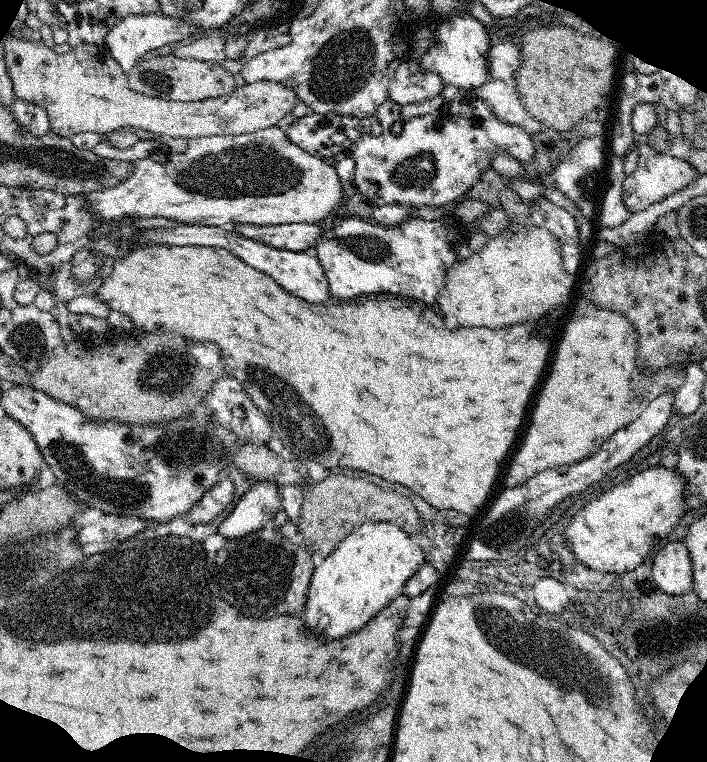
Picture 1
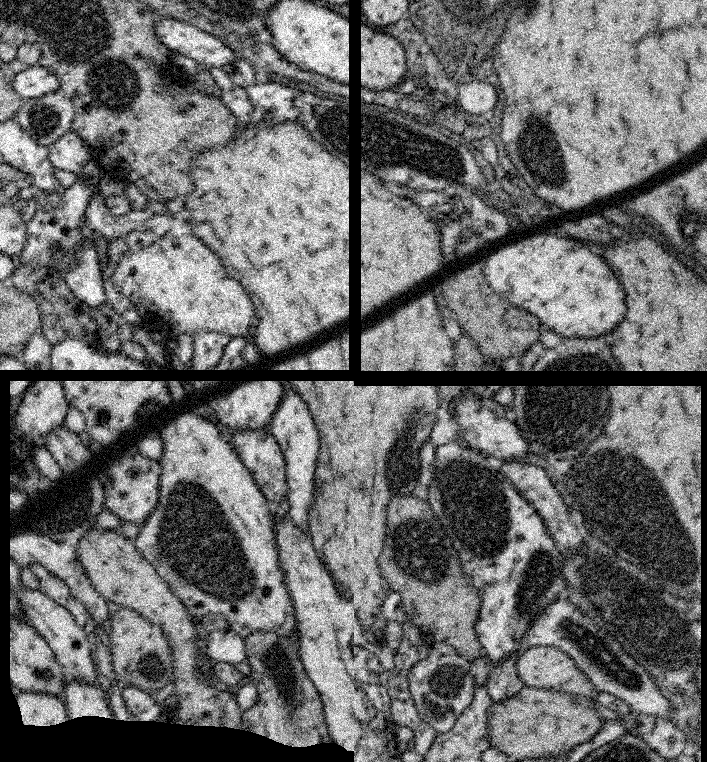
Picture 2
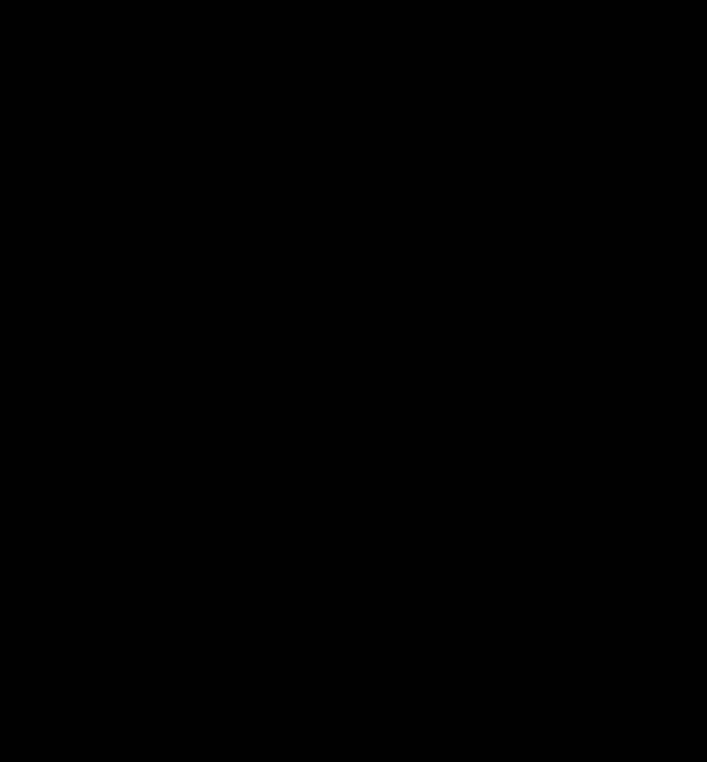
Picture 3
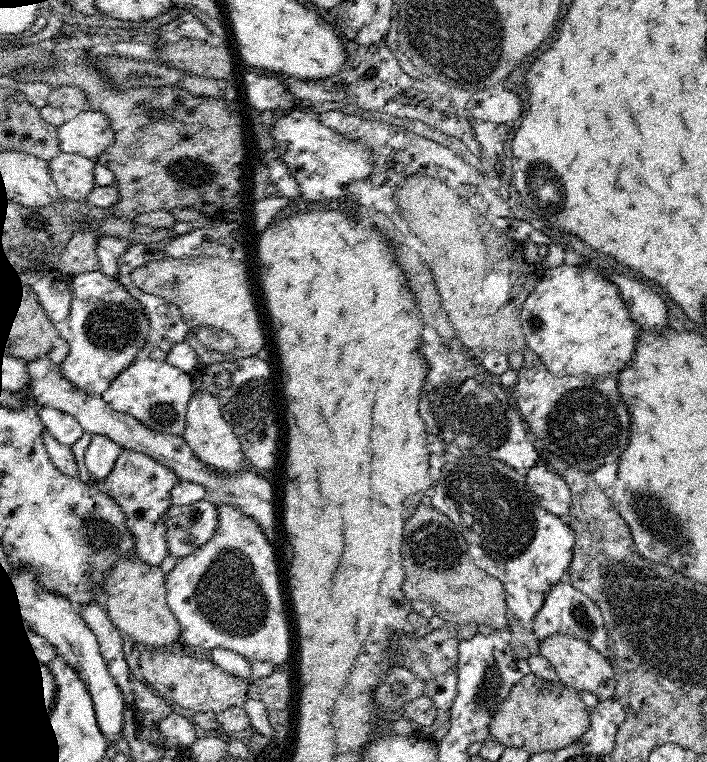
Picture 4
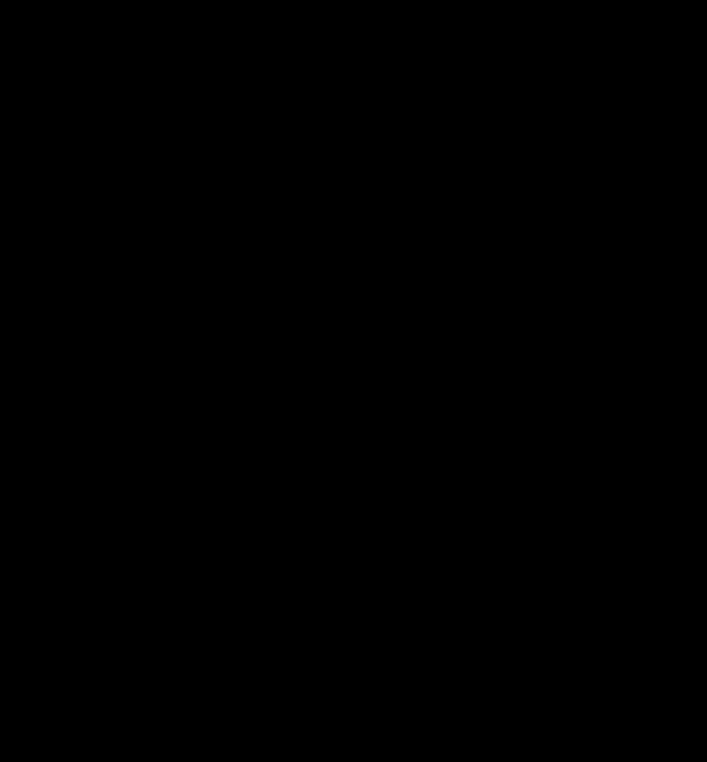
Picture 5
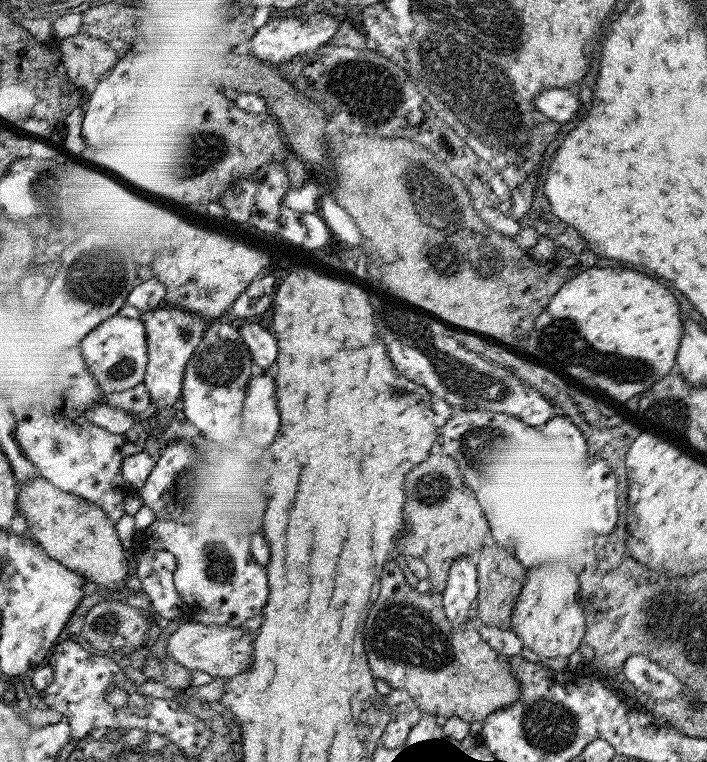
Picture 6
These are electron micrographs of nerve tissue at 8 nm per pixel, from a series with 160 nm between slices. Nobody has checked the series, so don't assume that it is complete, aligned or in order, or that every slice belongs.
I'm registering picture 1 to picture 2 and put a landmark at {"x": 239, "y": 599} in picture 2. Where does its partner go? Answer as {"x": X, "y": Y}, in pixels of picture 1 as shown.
{"x": 189, "y": 172}

